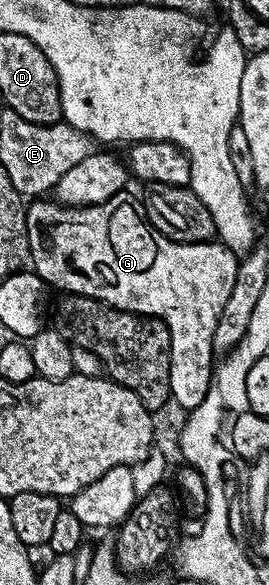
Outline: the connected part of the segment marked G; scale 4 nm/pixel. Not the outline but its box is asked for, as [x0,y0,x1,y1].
[27,194,240,410]

